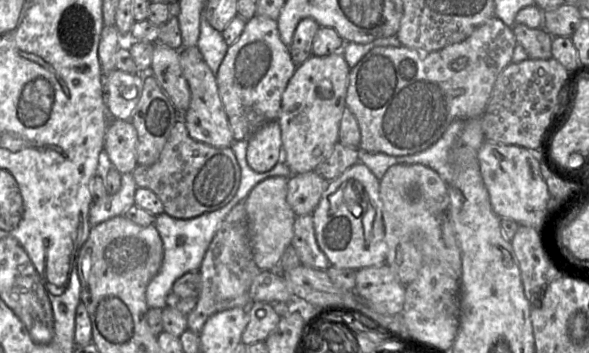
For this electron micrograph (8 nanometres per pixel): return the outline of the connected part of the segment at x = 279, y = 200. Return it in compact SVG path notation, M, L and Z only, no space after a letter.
M269 177L258 183L244 200L252 252L260 270L277 270L278 264L294 236L296 215L287 202L288 178Z

